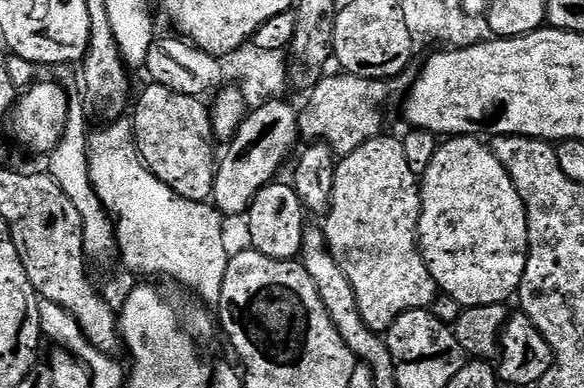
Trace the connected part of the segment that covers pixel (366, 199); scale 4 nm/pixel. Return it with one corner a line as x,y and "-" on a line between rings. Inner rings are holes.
389,135
375,137
368,141
358,151
343,154
336,162
336,174
334,175
334,191
332,192
332,207
326,215
328,222
322,225
324,234
328,237
328,249
334,255
334,259
346,271
346,279
350,279
350,287
354,287
354,295
358,299
358,307
362,311
362,319
369,325
375,333
387,334
388,328
406,311
415,309
427,309
438,296
436,280
430,275
430,271
424,262
424,256
420,253
420,181
418,174
410,167
410,162
406,159
403,140
396,141

